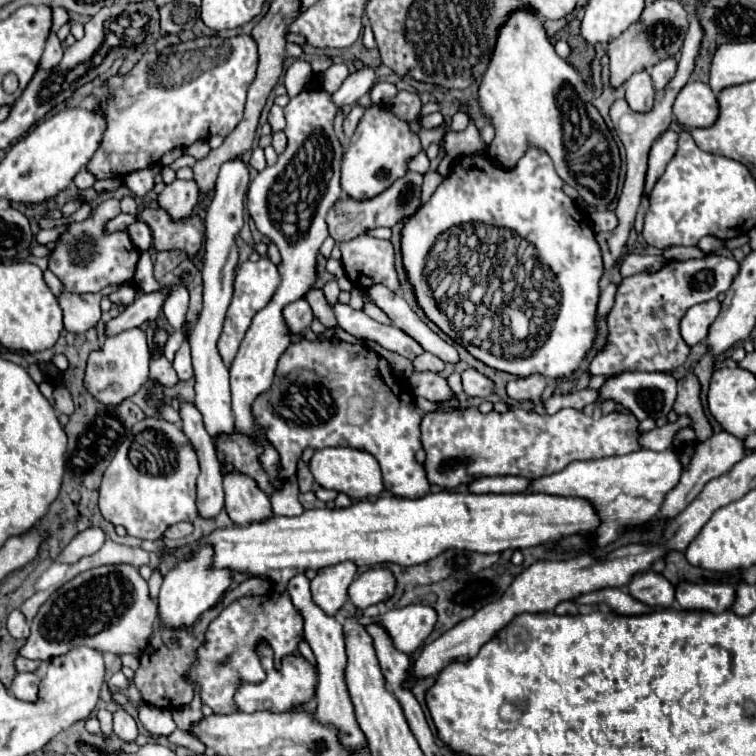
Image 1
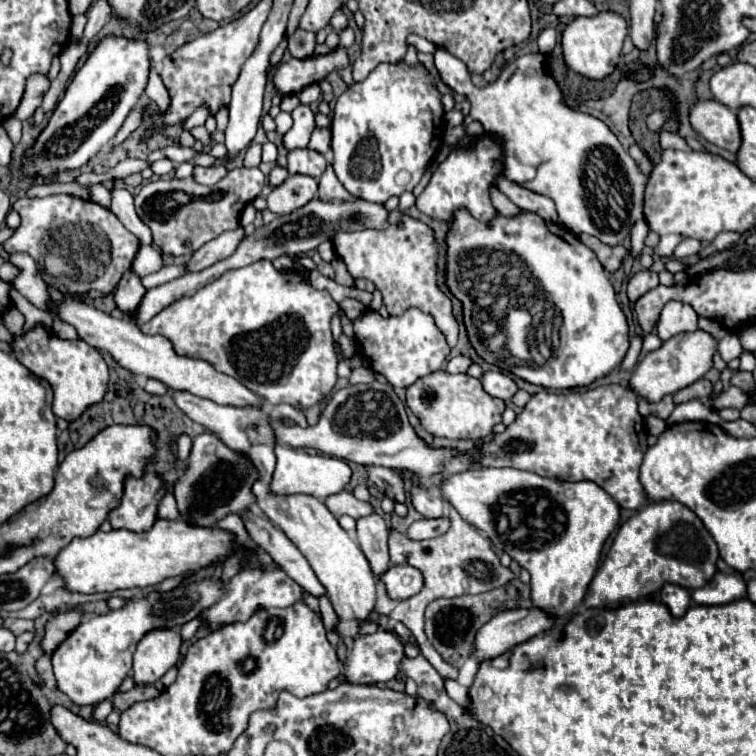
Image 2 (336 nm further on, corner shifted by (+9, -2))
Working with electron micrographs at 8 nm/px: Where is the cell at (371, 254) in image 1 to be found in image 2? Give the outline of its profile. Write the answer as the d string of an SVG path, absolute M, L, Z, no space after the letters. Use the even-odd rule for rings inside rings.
M394 210L388 214L388 228L374 230L366 228L360 232L336 232L334 234L336 256L340 256L352 278L366 278L380 288L384 304L392 316L406 312L416 306L422 312L434 316L436 326L444 332L448 344L454 348L458 342L458 322L452 314L452 300L436 286L436 260L438 244L428 224L408 216L406 212Z

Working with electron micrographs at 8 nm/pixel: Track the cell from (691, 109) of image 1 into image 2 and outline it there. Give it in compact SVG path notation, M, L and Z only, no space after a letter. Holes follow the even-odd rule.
M716 100L696 102L690 112L690 124L708 142L732 154L736 154L742 144L738 116L722 102L716 102Z

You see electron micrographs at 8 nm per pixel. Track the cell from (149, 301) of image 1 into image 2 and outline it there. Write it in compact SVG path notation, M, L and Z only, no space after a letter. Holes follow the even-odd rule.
M238 226L234 232L224 232L218 238L214 238L212 242L204 244L200 250L194 252L194 256L190 258L188 272L200 272L228 256L232 256L238 248L238 244L242 244L242 240L246 238L246 232L242 226Z

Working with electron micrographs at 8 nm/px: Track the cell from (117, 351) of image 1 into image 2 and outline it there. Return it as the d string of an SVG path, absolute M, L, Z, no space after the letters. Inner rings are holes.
M130 268L122 274L122 280L114 292L114 300L124 314L132 314L138 308L144 292L146 292L146 288L142 286L140 276Z

